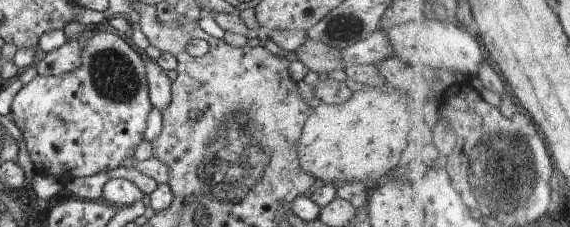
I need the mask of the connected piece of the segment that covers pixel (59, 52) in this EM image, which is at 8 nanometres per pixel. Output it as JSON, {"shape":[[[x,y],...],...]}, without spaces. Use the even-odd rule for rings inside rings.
{"shape":[[[68,39],[59,48],[50,50],[45,58],[36,64],[39,75],[44,77],[58,77],[71,74],[81,66],[81,54],[85,50],[76,39]]]}

